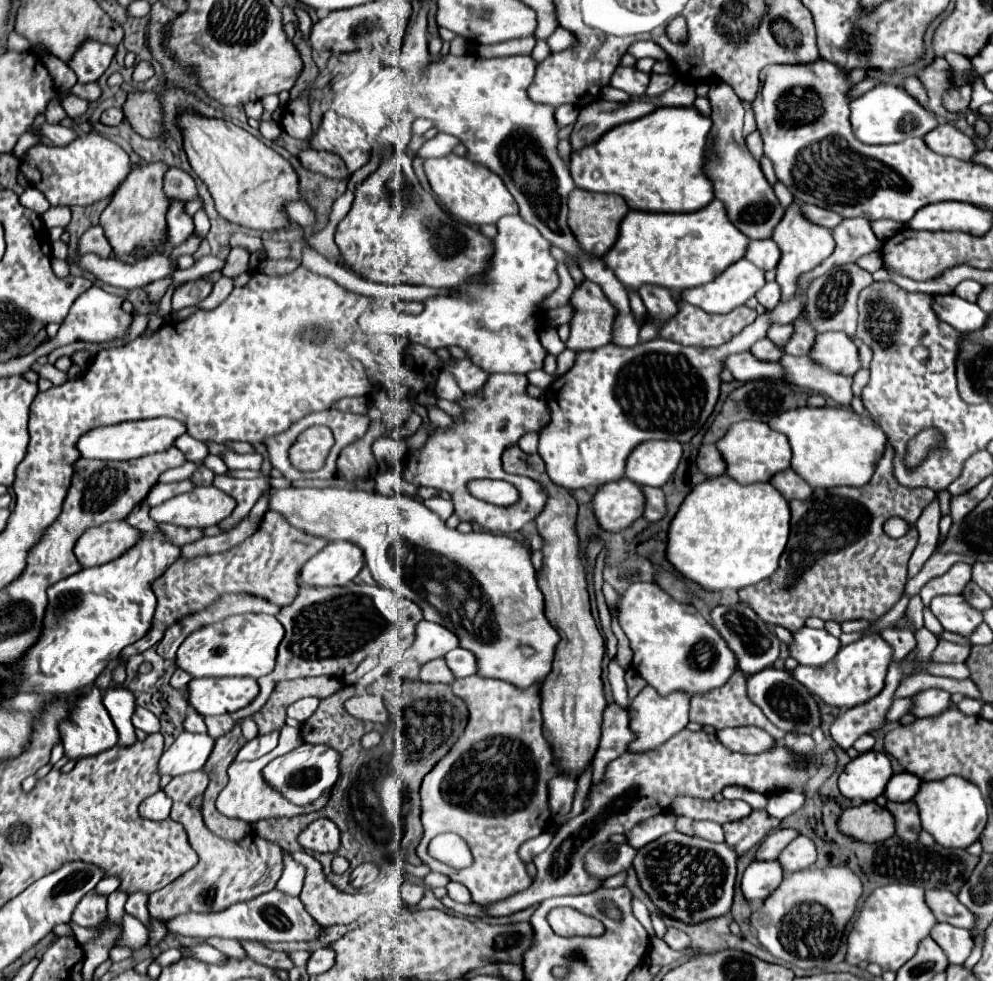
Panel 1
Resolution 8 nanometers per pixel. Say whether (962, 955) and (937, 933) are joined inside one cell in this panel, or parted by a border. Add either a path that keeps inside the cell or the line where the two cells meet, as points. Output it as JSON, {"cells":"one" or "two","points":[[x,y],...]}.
{"cells":"one","points":[[947,947]]}

